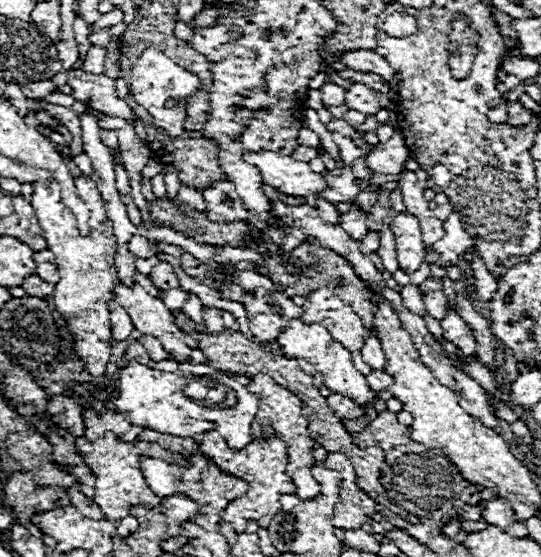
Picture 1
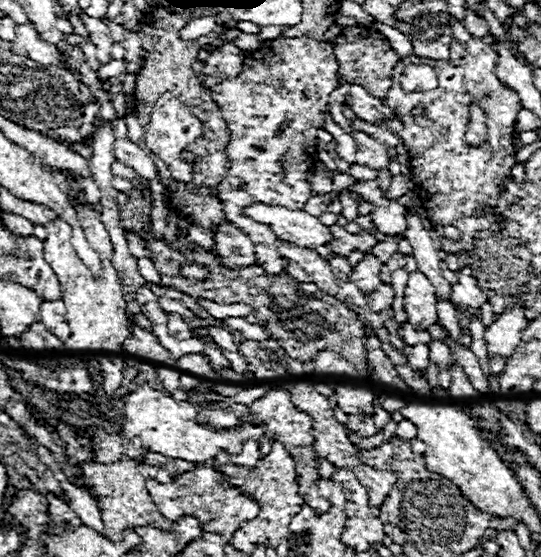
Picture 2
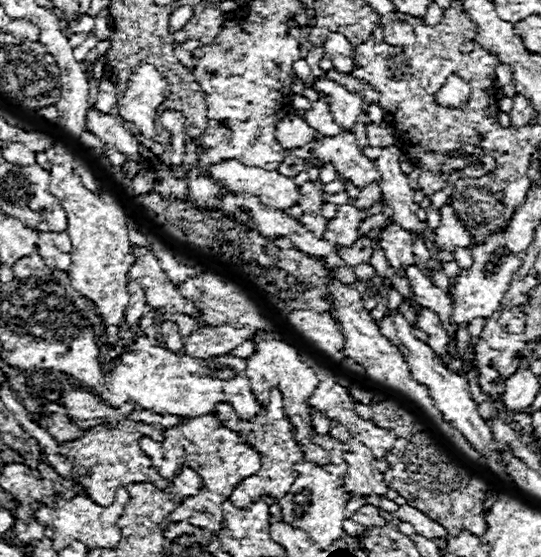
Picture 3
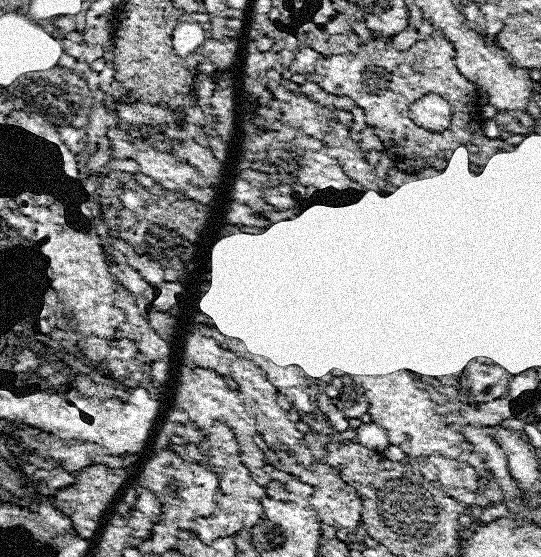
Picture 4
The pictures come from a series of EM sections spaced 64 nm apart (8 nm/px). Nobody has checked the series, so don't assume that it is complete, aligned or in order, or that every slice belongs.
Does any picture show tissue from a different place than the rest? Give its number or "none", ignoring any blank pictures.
none

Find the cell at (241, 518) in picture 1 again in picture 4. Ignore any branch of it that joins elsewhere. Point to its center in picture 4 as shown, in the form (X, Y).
(238, 508)

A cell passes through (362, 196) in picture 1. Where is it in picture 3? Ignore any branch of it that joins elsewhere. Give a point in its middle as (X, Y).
(372, 194)

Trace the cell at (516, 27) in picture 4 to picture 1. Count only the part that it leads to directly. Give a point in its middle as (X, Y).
(537, 38)

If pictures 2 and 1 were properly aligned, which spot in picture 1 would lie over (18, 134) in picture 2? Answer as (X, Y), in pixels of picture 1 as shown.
(3, 91)

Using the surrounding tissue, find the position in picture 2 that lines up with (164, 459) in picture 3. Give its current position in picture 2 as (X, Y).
(166, 497)

